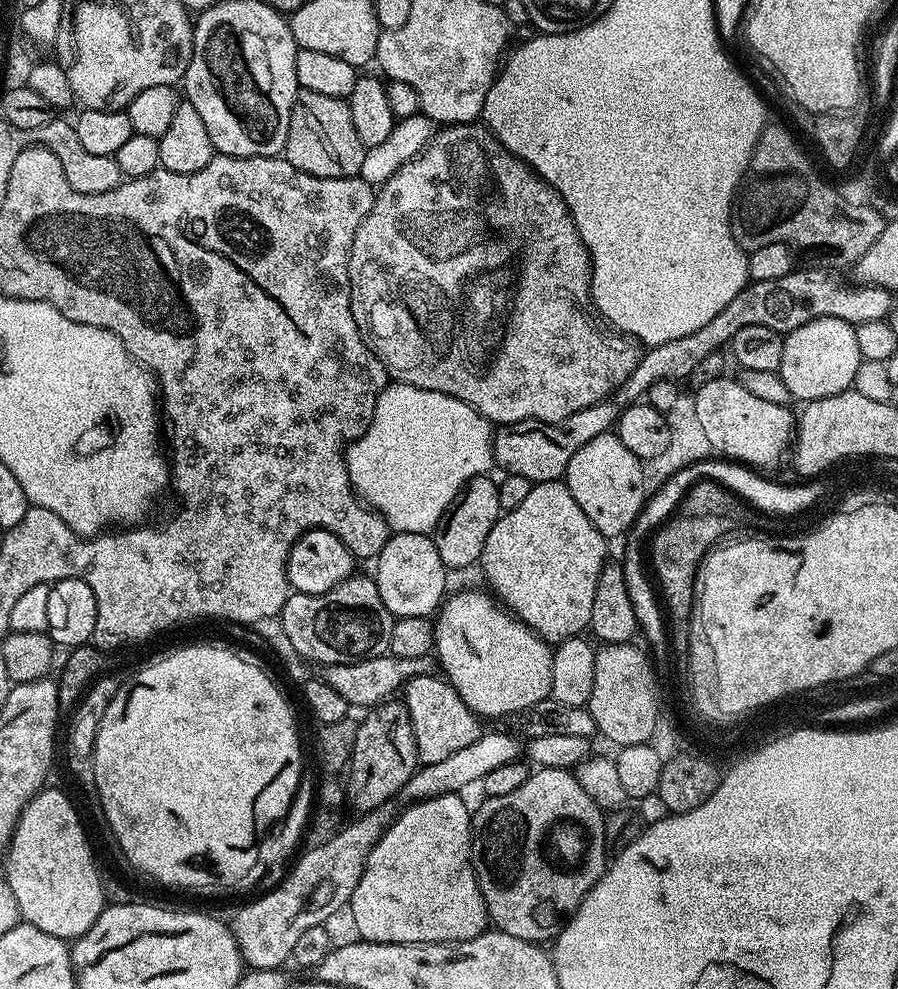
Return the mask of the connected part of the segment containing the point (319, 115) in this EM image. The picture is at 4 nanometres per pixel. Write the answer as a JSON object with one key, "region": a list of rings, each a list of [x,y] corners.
{"region":[[[297,91],[282,153],[290,166],[318,178],[359,176],[365,151],[364,143],[354,130],[354,118],[350,118],[345,101],[329,98],[327,94]]]}

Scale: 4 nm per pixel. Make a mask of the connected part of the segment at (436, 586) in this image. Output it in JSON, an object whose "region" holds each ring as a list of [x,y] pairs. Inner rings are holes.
{"region":[[[392,532],[386,546],[382,546],[382,550],[376,555],[374,567],[378,594],[393,617],[431,617],[441,607],[450,572],[445,568],[442,557],[438,554],[438,546],[434,546],[429,533]]]}

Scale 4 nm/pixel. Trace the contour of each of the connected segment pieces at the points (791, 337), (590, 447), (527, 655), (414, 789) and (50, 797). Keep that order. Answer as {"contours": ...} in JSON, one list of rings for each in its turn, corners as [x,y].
{"contours":[[[[823,316],[787,333],[778,375],[786,382],[789,397],[807,402],[849,391],[862,359],[855,332],[855,327],[846,321]]],[[[612,430],[598,434],[598,438],[590,438],[590,442],[570,458],[570,466],[564,471],[562,480],[570,494],[574,494],[574,502],[582,506],[582,514],[586,514],[606,538],[623,537],[646,503],[642,462],[622,446],[620,437]]],[[[487,591],[484,592],[460,592],[439,609],[440,620],[435,621],[435,655],[438,660],[440,655],[440,660],[444,663],[444,674],[448,683],[456,689],[456,693],[462,698],[462,702],[466,702],[468,709],[477,716],[487,718],[508,716],[511,712],[527,713],[528,709],[538,702],[551,697],[553,649],[549,641],[541,640],[528,625],[498,606],[497,601]]],[[[485,731],[477,740],[470,742],[470,746],[450,754],[442,762],[420,764],[399,793],[399,799],[404,799],[404,802],[419,802],[435,796],[463,793],[465,791],[463,788],[470,787],[475,780],[476,783],[483,781],[484,776],[490,774],[490,770],[495,770],[497,766],[506,766],[506,762],[517,759],[521,752],[521,745],[520,748],[516,745],[516,740],[510,733]]],[[[48,786],[30,801],[12,835],[6,863],[10,890],[18,898],[21,917],[38,930],[72,942],[86,934],[104,913],[98,862],[92,857],[84,824],[66,793]]]]}

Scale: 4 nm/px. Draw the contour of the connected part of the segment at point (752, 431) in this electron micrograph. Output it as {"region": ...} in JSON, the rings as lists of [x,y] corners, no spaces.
{"region":[[[728,379],[706,382],[706,386],[695,389],[699,424],[710,440],[713,453],[756,470],[768,470],[764,468],[778,463],[784,451],[787,448],[789,451],[794,436],[794,412],[783,404],[765,402],[763,398],[750,394],[743,383],[736,381],[735,384]]]}

